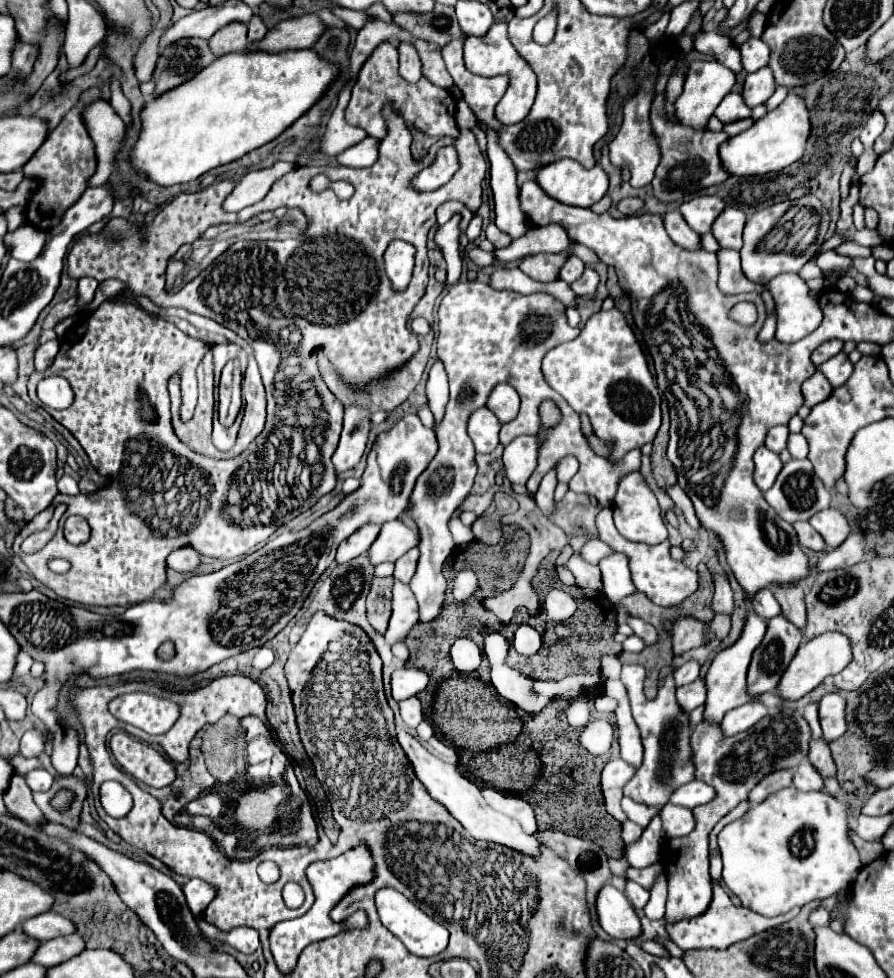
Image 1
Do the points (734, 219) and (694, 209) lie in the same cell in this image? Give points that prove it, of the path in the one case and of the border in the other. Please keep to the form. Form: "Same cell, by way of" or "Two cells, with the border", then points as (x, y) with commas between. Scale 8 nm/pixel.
Two cells, with the border (713, 232), (713, 222), (717, 220), (719, 214), (721, 214), (721, 212), (723, 212), (723, 210), (725, 210), (725, 208), (728, 205)

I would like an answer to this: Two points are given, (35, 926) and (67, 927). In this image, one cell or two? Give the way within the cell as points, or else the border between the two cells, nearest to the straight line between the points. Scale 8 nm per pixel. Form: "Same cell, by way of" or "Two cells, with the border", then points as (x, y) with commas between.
Same cell, by way of (51, 921)

